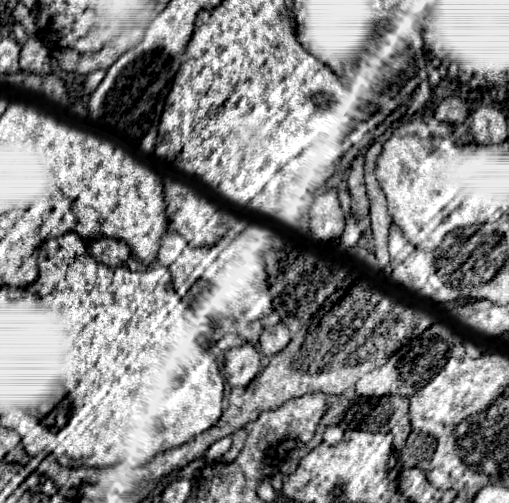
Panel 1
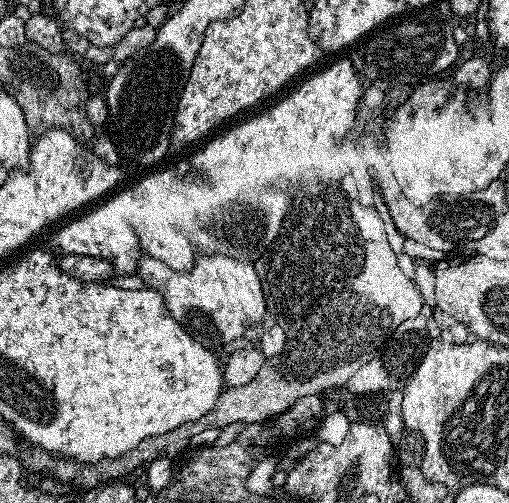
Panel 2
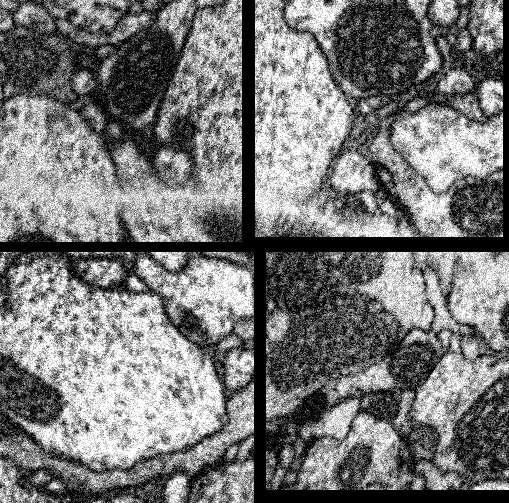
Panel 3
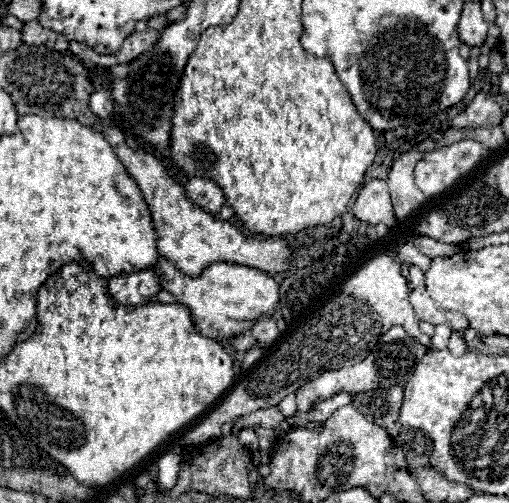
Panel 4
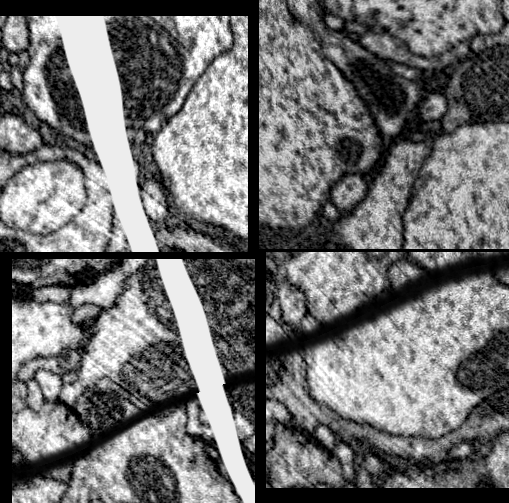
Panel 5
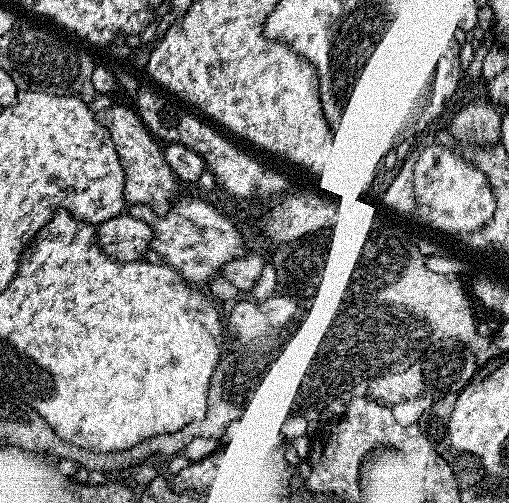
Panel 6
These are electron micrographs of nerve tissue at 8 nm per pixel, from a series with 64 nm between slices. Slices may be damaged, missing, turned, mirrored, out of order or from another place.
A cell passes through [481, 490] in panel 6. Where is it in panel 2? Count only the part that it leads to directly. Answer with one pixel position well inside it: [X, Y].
[426, 496]

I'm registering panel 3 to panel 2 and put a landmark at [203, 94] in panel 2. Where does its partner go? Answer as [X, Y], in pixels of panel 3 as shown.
[192, 76]

